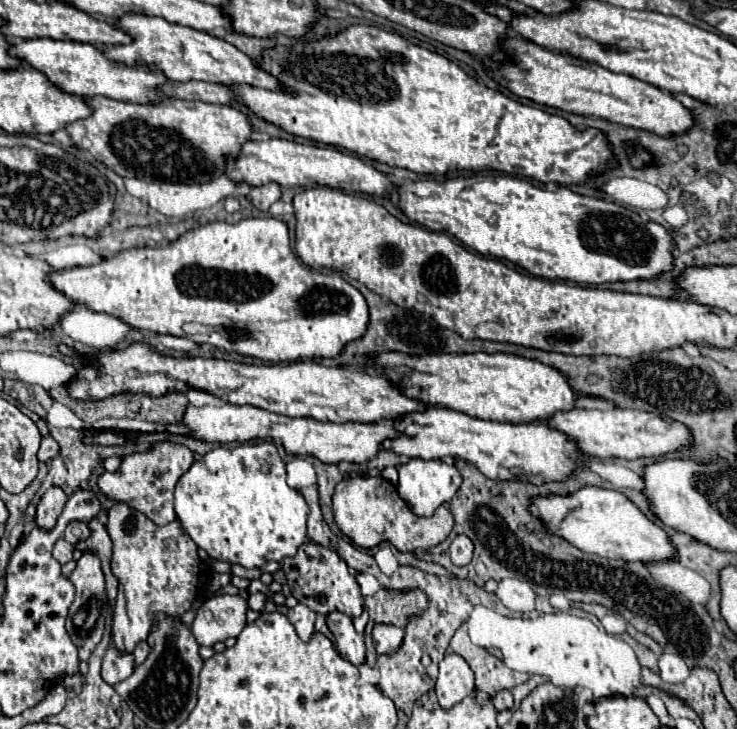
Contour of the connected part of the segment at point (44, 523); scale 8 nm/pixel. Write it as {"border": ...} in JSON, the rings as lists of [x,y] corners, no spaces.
{"border":[[[60,487],[48,489],[36,507],[36,525],[42,529],[54,527],[54,523],[56,523],[58,515],[62,513],[62,507],[66,505],[66,501],[68,501],[68,497]]]}

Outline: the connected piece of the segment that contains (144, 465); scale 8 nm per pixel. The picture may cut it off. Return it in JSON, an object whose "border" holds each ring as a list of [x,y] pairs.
{"border":[[[160,441],[144,453],[124,455],[120,469],[116,473],[104,471],[98,477],[98,489],[110,499],[126,503],[128,507],[142,511],[156,525],[166,525],[176,519],[174,505],[172,505],[174,485],[180,479],[180,475],[184,475],[190,469],[192,463],[194,463],[194,455],[188,447],[180,443],[172,443],[172,441]]]}

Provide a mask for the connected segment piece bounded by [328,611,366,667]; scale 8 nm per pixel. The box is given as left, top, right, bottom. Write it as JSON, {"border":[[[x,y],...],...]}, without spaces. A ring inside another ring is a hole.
{"border":[[[332,611],[328,615],[328,627],[332,629],[334,637],[336,637],[336,649],[340,653],[342,659],[350,661],[352,665],[362,665],[364,657],[366,657],[366,647],[364,647],[364,637],[360,633],[356,633],[352,619],[344,613]]]}

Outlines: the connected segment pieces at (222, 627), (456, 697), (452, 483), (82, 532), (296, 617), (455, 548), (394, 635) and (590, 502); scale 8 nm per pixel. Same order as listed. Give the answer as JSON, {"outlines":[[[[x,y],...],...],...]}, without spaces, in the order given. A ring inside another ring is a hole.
{"outlines":[[[[214,595],[204,601],[194,617],[192,633],[198,645],[212,647],[214,643],[238,637],[246,625],[248,603],[240,595]]],[[[456,653],[446,655],[440,663],[440,673],[436,681],[438,703],[444,709],[450,709],[464,697],[468,697],[472,691],[474,691],[474,673],[470,665]]],[[[410,459],[408,463],[398,467],[398,473],[400,473],[398,487],[396,487],[398,495],[408,503],[408,507],[416,515],[422,515],[422,517],[432,515],[442,503],[448,503],[456,495],[460,483],[462,483],[458,469],[446,461],[440,461],[440,459],[432,459],[432,461]]],[[[74,521],[71,522],[66,527],[66,533],[64,533],[64,539],[72,545],[76,545],[78,541],[87,538],[91,534],[91,531],[88,527],[88,523]]],[[[298,603],[296,607],[292,607],[288,611],[288,619],[294,625],[296,633],[300,635],[300,639],[310,639],[310,635],[314,633],[314,619],[316,619],[314,611],[310,611],[306,605]]],[[[458,535],[452,543],[450,543],[450,559],[454,565],[468,565],[472,559],[472,541],[466,535]]],[[[384,623],[374,625],[372,639],[376,641],[378,655],[390,655],[390,651],[396,651],[402,645],[402,635],[404,631],[400,627],[384,625]]],[[[584,487],[572,495],[538,497],[530,505],[532,515],[540,517],[550,533],[564,537],[568,543],[586,553],[608,559],[638,563],[662,563],[676,557],[676,547],[668,533],[648,519],[626,495],[600,487]]]]}

